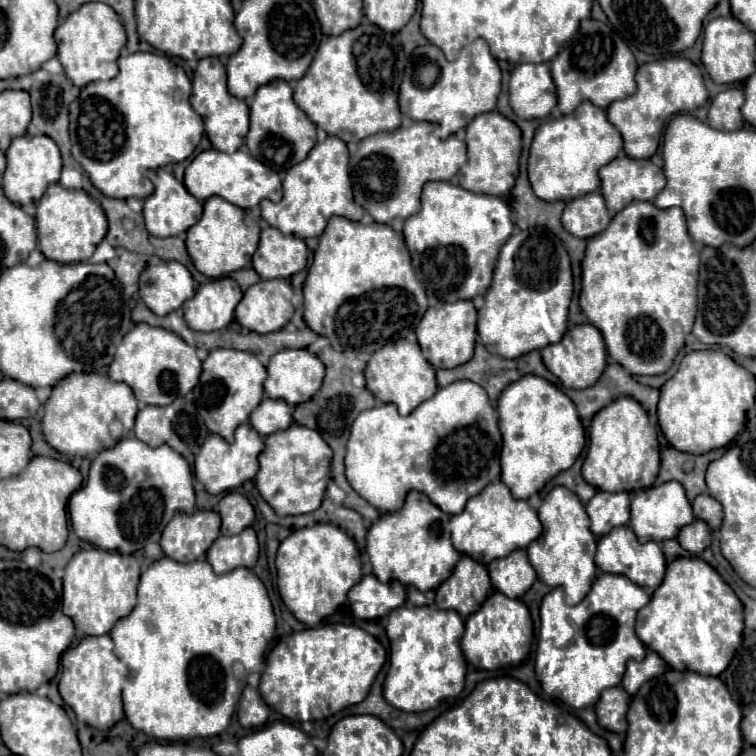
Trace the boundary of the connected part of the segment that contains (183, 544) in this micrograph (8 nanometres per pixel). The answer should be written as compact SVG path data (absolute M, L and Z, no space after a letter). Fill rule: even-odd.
M195 511L193 515L175 513L163 529L161 549L167 557L189 563L199 559L219 537L221 517L215 511Z

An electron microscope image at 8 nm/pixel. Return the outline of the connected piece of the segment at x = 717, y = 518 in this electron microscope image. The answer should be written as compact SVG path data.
M707 493L695 497L695 501L693 501L693 515L695 515L695 519L707 521L711 531L717 531L721 527L721 521L723 521L721 503L717 499L713 499L711 495L707 495Z

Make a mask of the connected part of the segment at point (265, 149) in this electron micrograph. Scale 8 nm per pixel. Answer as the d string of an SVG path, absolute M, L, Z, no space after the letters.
M271 81L257 89L251 101L251 129L245 139L249 153L277 173L285 173L287 165L295 165L307 157L307 153L317 143L315 125L309 117L295 105L293 91L287 81Z

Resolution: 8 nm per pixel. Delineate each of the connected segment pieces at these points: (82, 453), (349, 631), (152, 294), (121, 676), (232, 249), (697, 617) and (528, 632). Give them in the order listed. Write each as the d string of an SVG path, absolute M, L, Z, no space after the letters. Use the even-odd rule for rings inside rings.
M71 373L65 381L53 387L51 397L45 403L45 417L41 421L47 443L67 457L95 457L101 449L109 449L117 443L111 437L111 423L123 423L123 433L133 429L137 415L137 399L125 383L109 381L99 373Z
M321 625L283 637L267 655L259 693L269 707L293 721L319 721L361 703L385 665L383 645L355 625Z
M165 261L155 267L149 265L139 279L139 295L157 315L179 309L193 293L193 277L179 261Z
M109 635L83 637L77 647L63 653L61 665L63 673L59 681L59 693L79 721L95 729L109 729L123 719L121 689L129 671L125 663L113 653L113 639Z
M209 197L203 207L199 223L195 223L186 234L186 248L197 271L207 277L223 277L227 273L243 269L259 245L261 223L251 209L241 209L227 203L221 197Z
M677 557L667 565L663 583L637 613L637 637L675 671L719 675L741 645L743 605L723 577L699 557Z
M491 593L485 605L481 605L479 611L467 617L461 649L465 653L465 659L475 669L493 671L521 663L531 649L531 641L533 641L533 621L527 605L519 599L505 597L503 593Z

